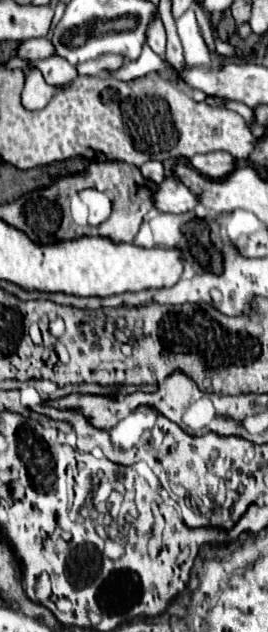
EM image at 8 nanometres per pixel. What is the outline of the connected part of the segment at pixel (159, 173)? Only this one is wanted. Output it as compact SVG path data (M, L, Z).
M149 160L147 164L143 164L141 172L143 172L143 178L153 184L159 184L163 180L163 164L157 160Z

